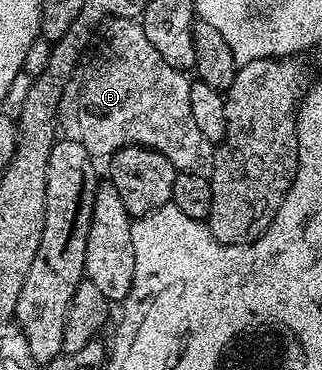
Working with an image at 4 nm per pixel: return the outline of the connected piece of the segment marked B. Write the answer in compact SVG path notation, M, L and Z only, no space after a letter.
M115 18L110 21L111 29L107 32L107 41L103 44L103 49L99 52L99 57L91 64L91 69L87 72L87 77L83 80L83 117L79 120L78 139L83 141L87 151L92 157L104 158L110 157L112 154L119 151L120 148L125 148L129 144L139 144L142 148L152 148L161 154L165 154L165 158L169 158L169 162L173 162L173 166L180 172L196 172L202 176L207 176L211 169L217 163L217 157L213 149L212 141L205 138L205 134L201 134L201 126L197 126L197 118L193 116L193 106L191 105L191 85L190 79L186 80L184 73L178 68L169 66L169 62L165 62L165 58L161 58L161 54L157 54L157 46L153 46L153 42L149 42L149 38L142 23L135 18Z

